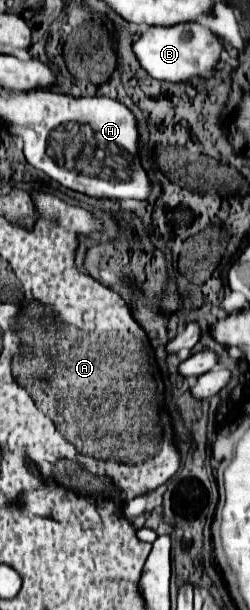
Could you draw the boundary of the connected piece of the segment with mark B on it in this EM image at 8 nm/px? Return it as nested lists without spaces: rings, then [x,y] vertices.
[[[175,24],[175,26],[159,26],[159,28],[149,28],[139,34],[137,40],[133,40],[133,54],[141,68],[155,80],[165,80],[165,82],[185,82],[193,78],[195,74],[203,72],[213,72],[219,64],[219,56],[223,52],[223,46],[219,38],[195,24]]]

